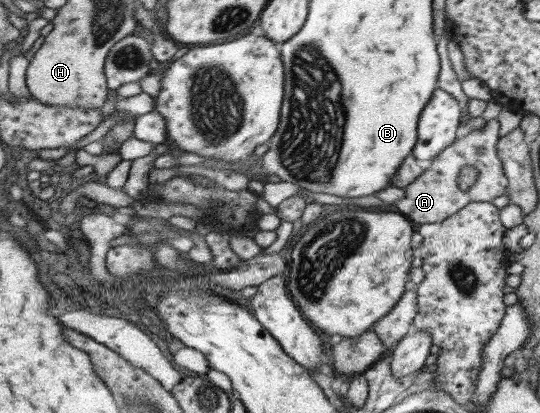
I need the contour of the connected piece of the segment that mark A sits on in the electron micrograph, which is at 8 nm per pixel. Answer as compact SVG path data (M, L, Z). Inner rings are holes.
M497 119L486 121L482 129L472 130L461 138L455 138L450 146L444 148L442 152L439 152L431 159L430 168L420 173L420 176L412 181L412 184L402 189L404 197L394 203L396 211L408 218L413 225L418 226L420 224L438 223L452 216L458 210L465 208L470 202L490 203L494 198L505 195L508 184L501 168L501 162L496 156L496 143L498 139L499 122ZM465 164L474 167L478 171L478 179L468 190L462 191L454 183L454 179Z

